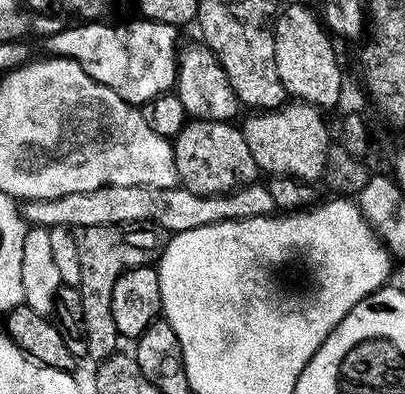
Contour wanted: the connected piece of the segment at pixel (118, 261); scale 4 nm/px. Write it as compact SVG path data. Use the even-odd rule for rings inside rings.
M129 224L126 226L81 226L76 230L78 260L82 264L82 280L79 292L82 296L82 316L86 320L86 355L99 364L117 353L122 339L118 328L114 328L114 315L110 312L110 299L114 296L114 284L118 276L130 268L151 266L159 263L160 255L168 247L169 231L151 224Z

